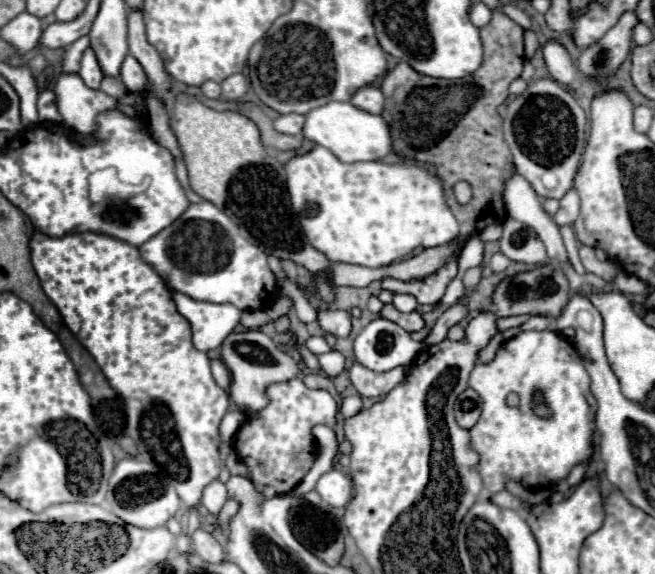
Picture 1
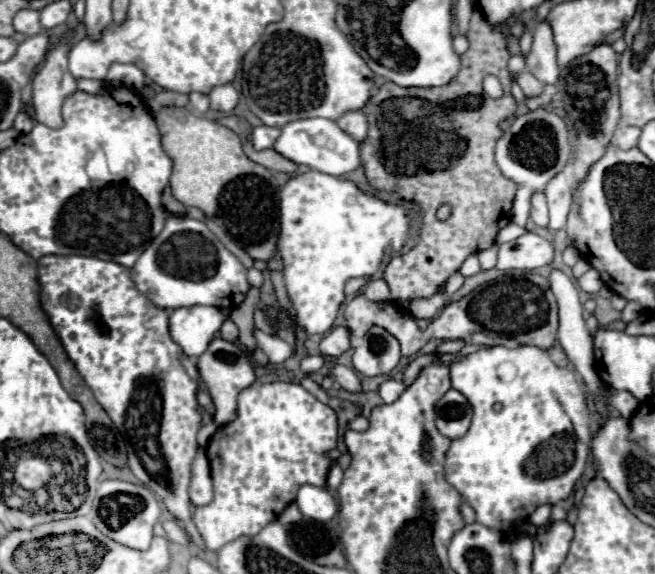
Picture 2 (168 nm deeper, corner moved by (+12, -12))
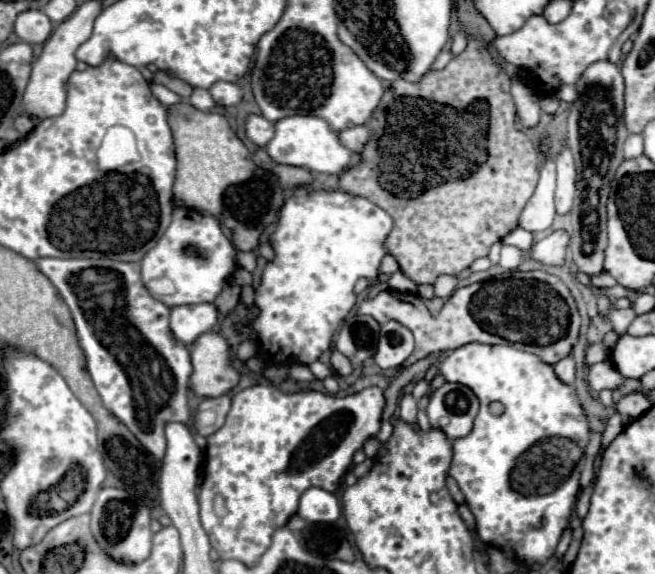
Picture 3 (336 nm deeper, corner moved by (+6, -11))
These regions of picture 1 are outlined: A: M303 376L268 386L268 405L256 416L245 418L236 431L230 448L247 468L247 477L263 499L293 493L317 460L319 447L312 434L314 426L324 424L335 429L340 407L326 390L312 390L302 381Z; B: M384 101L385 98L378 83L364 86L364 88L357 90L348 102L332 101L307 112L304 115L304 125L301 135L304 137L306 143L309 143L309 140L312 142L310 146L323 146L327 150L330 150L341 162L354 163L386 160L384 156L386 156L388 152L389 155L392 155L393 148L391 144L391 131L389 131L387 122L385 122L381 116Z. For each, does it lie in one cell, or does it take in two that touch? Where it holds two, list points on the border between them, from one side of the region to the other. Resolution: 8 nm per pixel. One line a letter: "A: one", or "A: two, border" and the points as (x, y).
A: one
B: two, border (348, 101), (364, 111), (380, 115)

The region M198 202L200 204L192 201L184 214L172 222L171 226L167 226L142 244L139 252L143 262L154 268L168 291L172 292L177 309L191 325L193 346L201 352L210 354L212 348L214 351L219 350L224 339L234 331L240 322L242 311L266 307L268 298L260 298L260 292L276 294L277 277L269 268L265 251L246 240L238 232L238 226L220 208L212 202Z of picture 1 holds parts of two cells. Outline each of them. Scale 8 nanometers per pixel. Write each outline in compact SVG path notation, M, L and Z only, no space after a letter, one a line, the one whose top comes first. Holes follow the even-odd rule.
M203 200L198 202L200 204L192 201L184 214L172 222L171 226L167 226L139 247L143 262L154 268L170 292L179 291L200 301L232 304L240 311L265 308L268 298L260 298L260 292L272 292L270 295L274 295L277 291L277 277L269 268L265 251L246 240L238 232L238 226L215 204Z
M173 291L172 296L180 314L191 325L193 346L201 352L210 354L212 348L219 350L240 322L242 311L232 304L200 301L179 291Z

